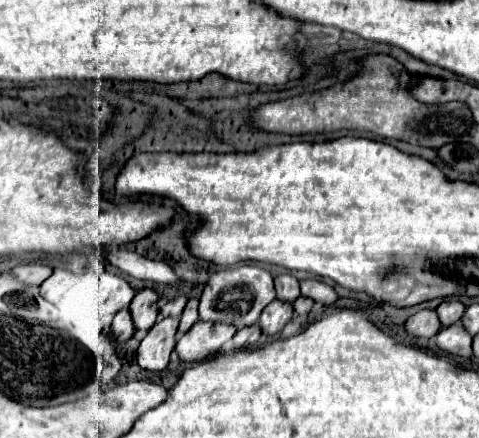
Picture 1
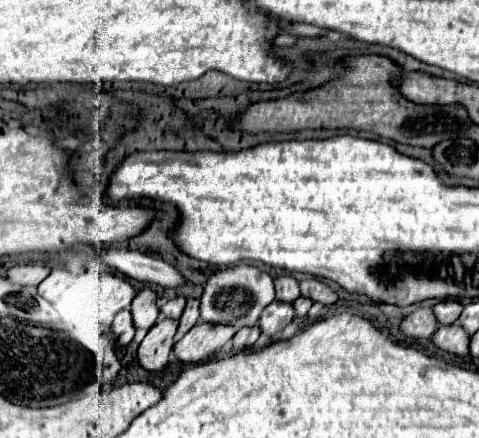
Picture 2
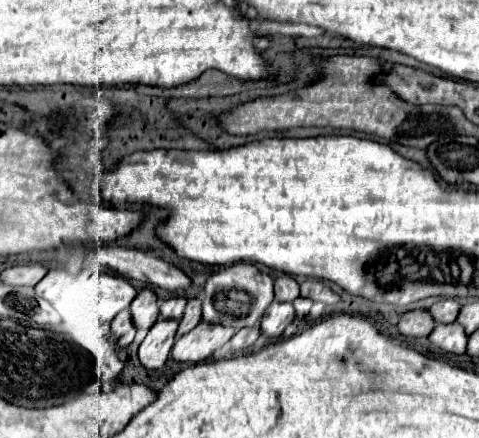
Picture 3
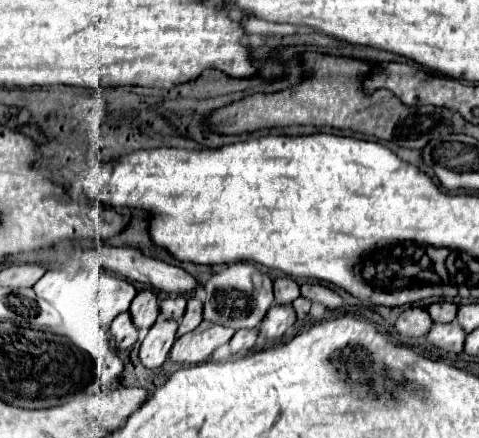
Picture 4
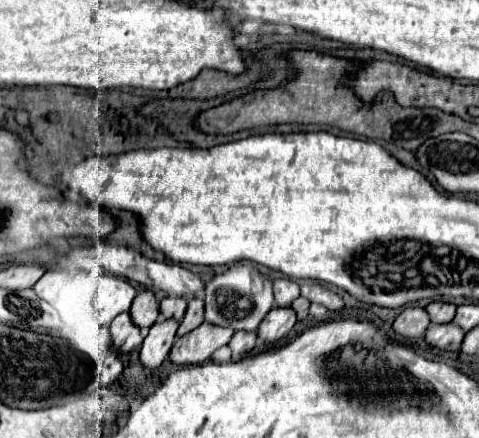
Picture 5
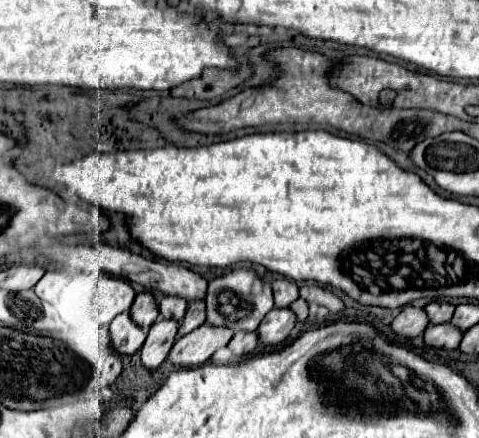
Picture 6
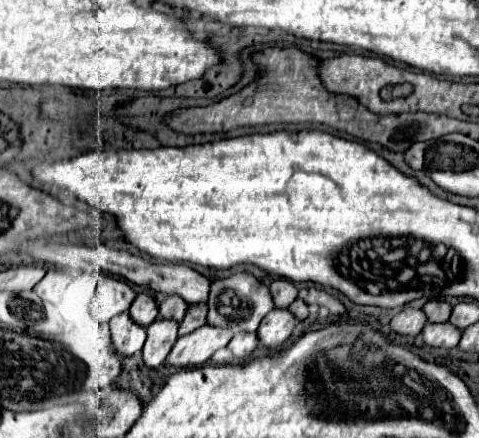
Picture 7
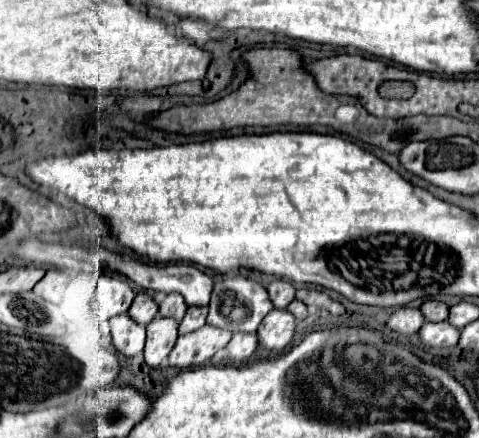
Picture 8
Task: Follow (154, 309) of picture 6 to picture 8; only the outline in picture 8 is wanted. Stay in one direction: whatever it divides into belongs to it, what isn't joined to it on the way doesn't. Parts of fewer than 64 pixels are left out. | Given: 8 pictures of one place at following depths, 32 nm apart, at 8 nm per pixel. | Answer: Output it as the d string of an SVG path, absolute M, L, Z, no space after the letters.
M140 292L140 294L134 298L128 314L130 314L130 318L132 318L134 322L138 322L140 326L146 326L146 324L150 324L152 318L158 314L158 304L152 300L150 294Z

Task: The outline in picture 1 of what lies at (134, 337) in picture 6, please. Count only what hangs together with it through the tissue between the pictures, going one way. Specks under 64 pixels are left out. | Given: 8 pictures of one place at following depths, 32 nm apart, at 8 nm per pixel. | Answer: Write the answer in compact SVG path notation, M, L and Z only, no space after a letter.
M120 310L114 316L112 322L112 334L116 338L116 342L126 342L132 334L134 334L134 324L132 324L132 316L128 310Z

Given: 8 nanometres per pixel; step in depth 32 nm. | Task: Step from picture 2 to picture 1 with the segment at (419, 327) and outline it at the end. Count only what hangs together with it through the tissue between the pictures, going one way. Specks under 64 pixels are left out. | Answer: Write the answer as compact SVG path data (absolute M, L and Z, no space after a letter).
M420 310L406 320L408 334L418 336L418 338L434 338L436 332L440 332L440 328L442 324L434 310Z

